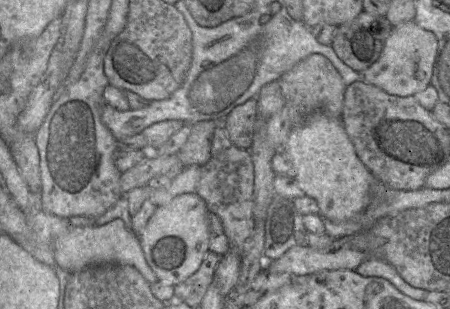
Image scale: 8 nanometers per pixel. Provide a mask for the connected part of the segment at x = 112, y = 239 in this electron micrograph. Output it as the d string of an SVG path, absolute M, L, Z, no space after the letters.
M114 219L104 225L70 226L52 241L52 250L57 265L67 271L79 271L89 266L117 263L135 267L150 283L158 278L147 263L137 234L129 229L122 219Z

